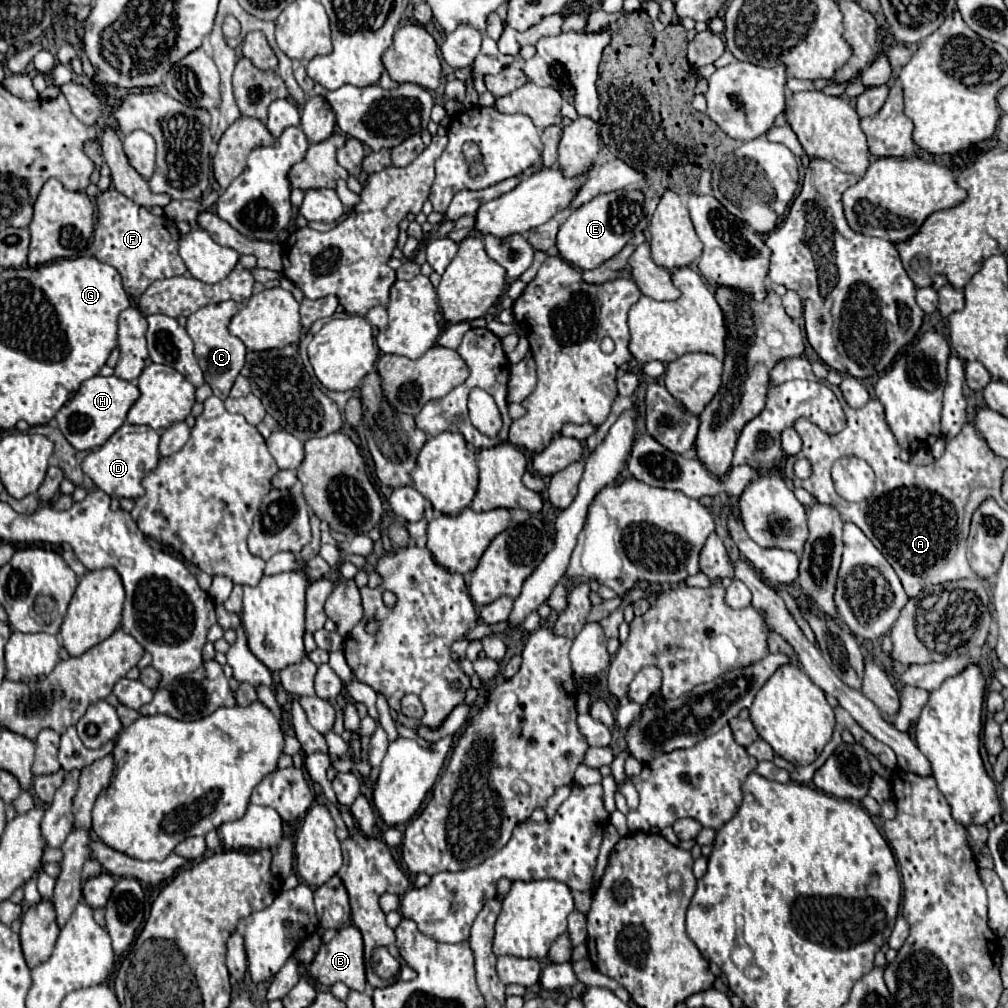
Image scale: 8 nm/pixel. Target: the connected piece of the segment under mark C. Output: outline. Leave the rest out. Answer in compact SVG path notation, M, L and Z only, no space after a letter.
M226 300L226 302L220 302L220 304L202 306L194 314L190 314L188 322L186 322L186 332L194 342L194 352L196 352L198 364L204 372L206 384L212 386L214 396L218 396L220 400L228 398L230 388L232 388L236 376L240 374L240 370L244 366L244 356L246 356L246 348L244 348L242 340L228 332L230 318L236 312L238 312L238 304L234 300Z

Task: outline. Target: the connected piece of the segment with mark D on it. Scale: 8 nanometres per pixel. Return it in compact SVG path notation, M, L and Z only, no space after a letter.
M124 422L106 440L104 446L92 450L84 458L82 470L84 470L84 474L88 474L94 480L96 488L106 492L108 496L136 500L136 498L140 498L144 494L142 478L158 466L158 460L160 460L158 442L160 442L160 434L156 430L152 430L150 426L134 426L134 424Z

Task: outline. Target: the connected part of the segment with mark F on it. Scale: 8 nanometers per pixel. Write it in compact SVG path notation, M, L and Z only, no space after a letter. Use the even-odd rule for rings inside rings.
M112 186L96 196L96 206L98 206L98 220L94 228L92 254L100 262L110 264L120 272L124 290L130 296L138 298L152 282L162 278L182 276L186 272L186 266L178 256L178 230L174 224L170 224L170 220L152 216L146 208L136 206L132 200L124 198ZM110 214L114 214L112 220Z

